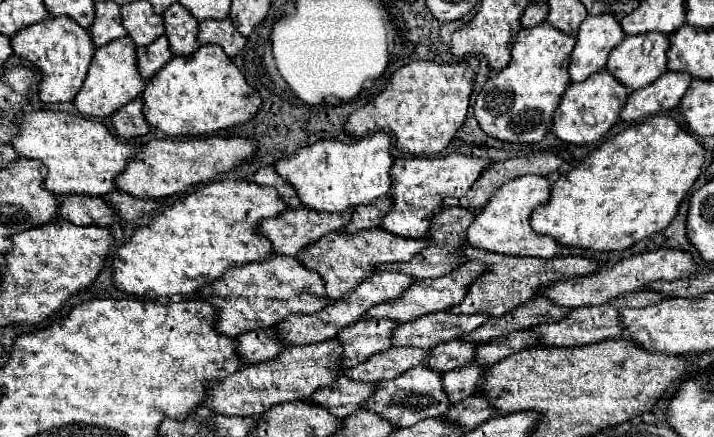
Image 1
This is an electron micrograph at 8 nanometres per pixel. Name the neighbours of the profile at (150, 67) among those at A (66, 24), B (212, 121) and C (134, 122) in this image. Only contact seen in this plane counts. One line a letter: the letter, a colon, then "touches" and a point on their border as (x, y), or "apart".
A: apart
B: touches (160, 68)
C: apart

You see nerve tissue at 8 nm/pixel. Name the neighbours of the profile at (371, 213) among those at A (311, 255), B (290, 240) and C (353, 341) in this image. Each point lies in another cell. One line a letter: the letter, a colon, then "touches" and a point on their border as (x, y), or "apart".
A: touches (358, 231)
B: touches (349, 218)
C: apart

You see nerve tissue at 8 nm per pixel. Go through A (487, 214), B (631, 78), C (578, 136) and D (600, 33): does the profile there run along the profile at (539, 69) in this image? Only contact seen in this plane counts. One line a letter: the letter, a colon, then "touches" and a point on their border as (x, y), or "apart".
A: apart
B: apart
C: touches (557, 105)
D: touches (568, 60)

